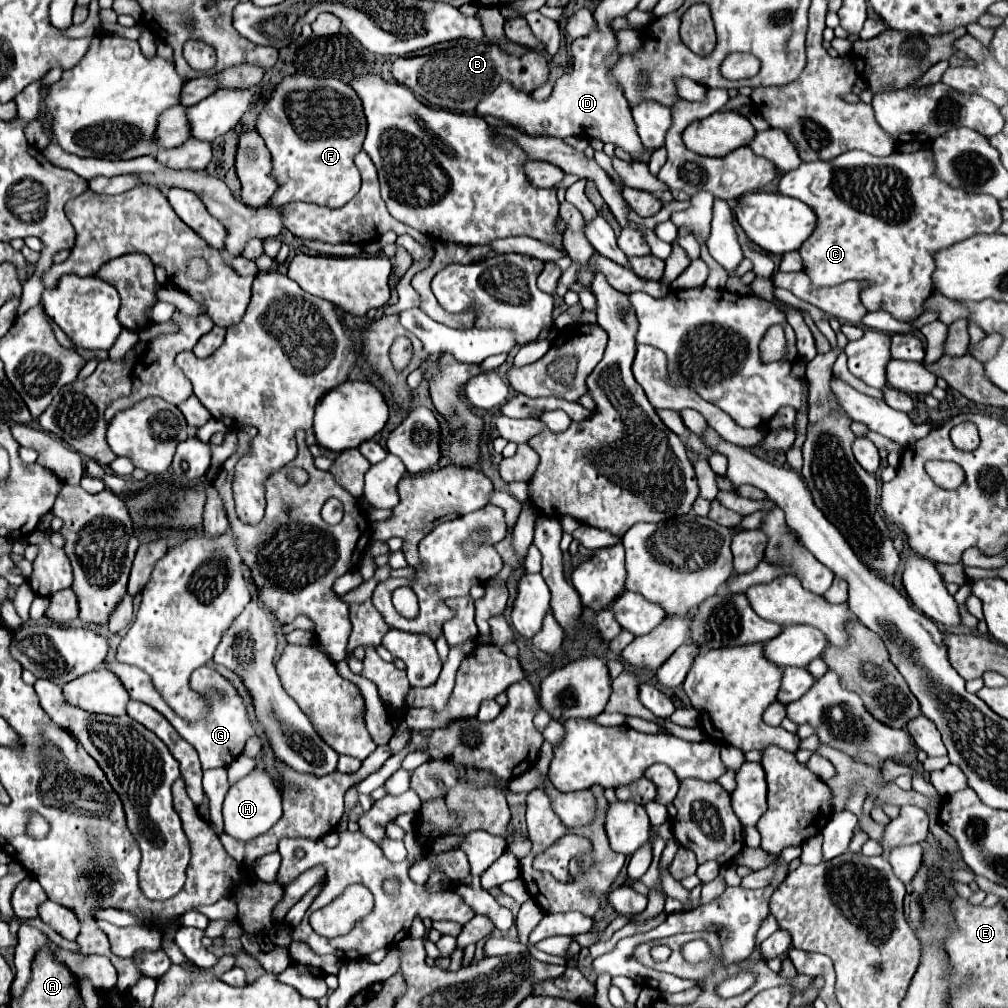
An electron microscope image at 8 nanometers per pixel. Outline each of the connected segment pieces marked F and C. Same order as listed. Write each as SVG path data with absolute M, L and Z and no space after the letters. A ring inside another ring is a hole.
M288 76L284 78L270 102L264 106L256 120L256 132L264 138L272 162L274 178L280 188L272 196L272 204L288 204L294 200L314 202L320 206L338 208L344 206L354 192L360 190L360 172L354 166L354 156L362 150L362 140L366 136L366 116L362 114L362 100L348 84L336 78L310 78L310 76Z
M850 150L850 152L842 154L842 156L838 156L836 160L800 164L796 170L782 174L780 182L778 182L778 192L806 202L818 216L820 224L816 226L814 236L810 236L800 246L804 272L810 276L812 284L814 286L834 286L834 284L840 284L840 282L846 282L846 280L866 280L866 282L870 282L870 286L860 292L860 300L862 300L864 308L868 312L884 310L884 312L892 314L896 320L900 320L900 322L910 322L910 320L918 318L922 314L922 310L924 310L926 298L930 298L930 294L934 292L932 274L934 274L934 254L936 252L940 252L940 250L944 250L944 248L948 248L948 246L952 246L952 244L956 244L960 240L966 240L966 238L970 238L974 234L996 232L1000 228L1000 224L1002 224L1002 208L998 206L998 200L994 200L992 196L986 196L986 194L968 194L968 192L964 192L960 188L950 188L946 182L942 182L942 180L938 180L934 176L934 160L932 160L932 152L930 150L918 150L918 152L910 152L910 154L894 152L894 154L886 156L886 158L878 158L878 156L866 154L862 150Z

